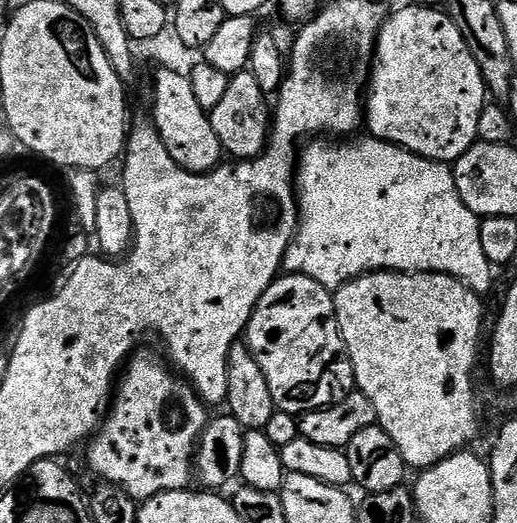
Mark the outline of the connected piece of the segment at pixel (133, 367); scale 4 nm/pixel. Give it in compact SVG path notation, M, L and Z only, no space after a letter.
M135 353L127 361L117 379L101 427L85 447L86 462L98 473L95 475L101 481L111 482L121 490L126 490L128 496L136 500L145 500L173 490L185 490L191 485L194 452L198 449L198 437L204 432L208 421L207 403L203 402L193 386L161 357L158 359L154 354L142 353Z

